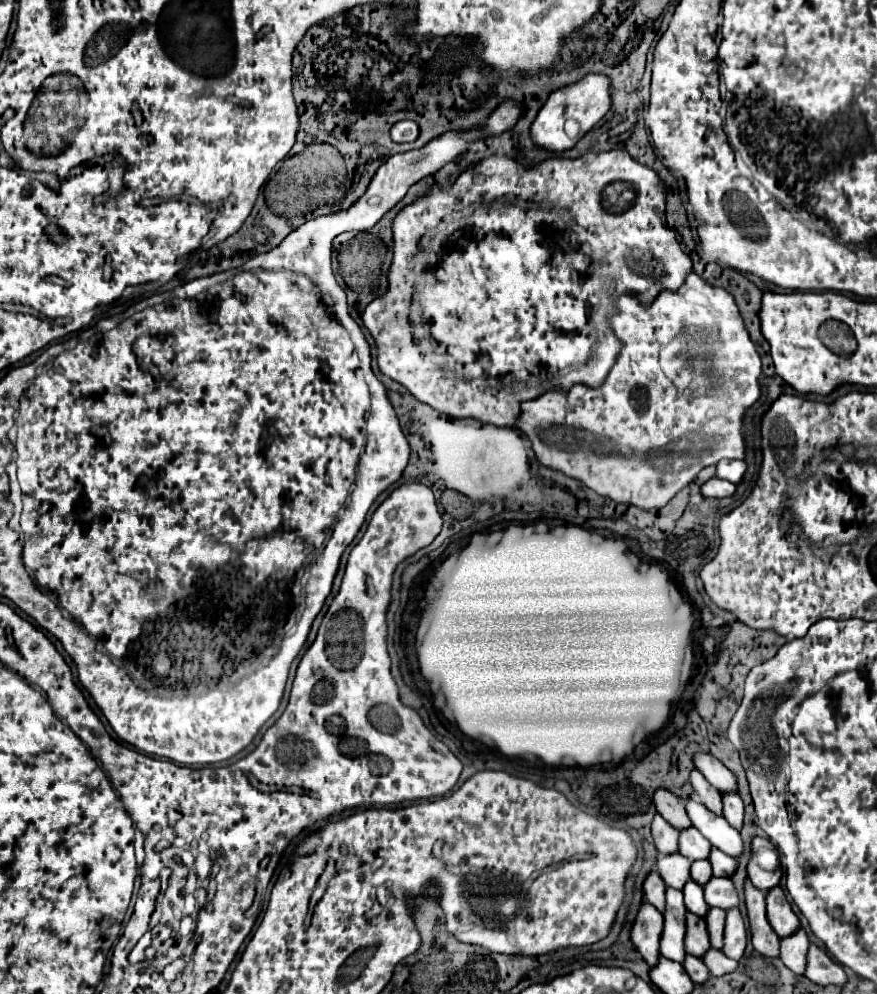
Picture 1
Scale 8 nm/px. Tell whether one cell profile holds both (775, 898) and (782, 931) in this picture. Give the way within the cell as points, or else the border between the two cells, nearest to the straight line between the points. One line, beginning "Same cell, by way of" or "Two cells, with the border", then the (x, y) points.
Same cell, by way of (775, 914)

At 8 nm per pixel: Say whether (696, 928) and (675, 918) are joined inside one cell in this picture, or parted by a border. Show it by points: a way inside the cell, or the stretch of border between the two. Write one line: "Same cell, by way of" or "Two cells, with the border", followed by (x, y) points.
Two cells, with the border (688, 911), (686, 915), (687, 935), (684, 939), (684, 947), (688, 955)

